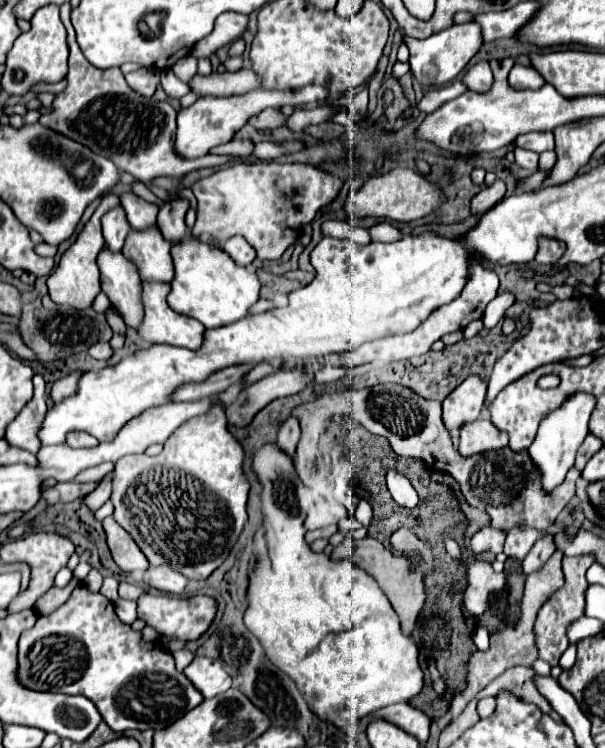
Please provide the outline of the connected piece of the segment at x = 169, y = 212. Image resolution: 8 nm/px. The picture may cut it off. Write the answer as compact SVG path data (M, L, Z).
M173 200L167 202L157 216L157 226L163 234L165 240L169 240L171 244L177 244L181 240L185 240L187 236L187 226L185 226L185 212L189 208L187 200Z

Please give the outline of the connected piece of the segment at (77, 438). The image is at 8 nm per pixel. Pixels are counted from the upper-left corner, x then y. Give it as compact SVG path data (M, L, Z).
M75 432L73 436L69 436L67 444L71 448L93 448L93 446L99 444L99 440L93 438L93 436L89 436L89 434L85 434L85 432Z

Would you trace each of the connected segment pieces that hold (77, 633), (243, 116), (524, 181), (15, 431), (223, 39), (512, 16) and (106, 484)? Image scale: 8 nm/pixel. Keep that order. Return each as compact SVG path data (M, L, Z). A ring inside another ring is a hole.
M79 584L79 586L73 590L71 598L69 598L61 608L57 608L57 610L55 610L53 614L49 614L49 616L41 616L41 618L37 620L37 624L35 624L31 630L25 630L25 632L21 634L21 638L19 638L19 668L17 668L17 680L19 680L21 686L25 686L25 688L29 688L29 690L37 690L37 692L61 692L61 694L83 694L83 696L87 696L87 698L99 708L103 720L107 722L109 728L113 728L113 732L125 732L125 730L163 730L163 728L171 726L173 722L177 722L181 716L185 716L189 710L193 710L195 706L199 706L199 704L203 702L201 692L187 680L185 674L177 672L171 652L165 650L159 642L155 642L155 644L153 644L153 642L145 642L143 636L141 636L141 632L133 630L129 624L123 624L123 622L117 618L112 602L107 600L105 596L101 596L101 594L89 592L85 584Z
M309 84L297 90L253 90L243 96L203 96L193 106L183 108L177 116L177 138L175 154L193 160L209 154L211 148L229 142L239 128L243 128L251 118L261 114L265 108L301 106L301 104L325 104L329 90L317 84Z
M537 170L535 174L531 174L529 178L521 178L517 180L517 194L521 192L537 192L543 188L543 182L549 178L549 172L545 170Z
M41 374L33 376L33 400L19 412L19 416L7 426L5 440L11 446L25 448L31 454L37 454L41 448L41 442L37 440L37 428L41 426L41 420L45 418L47 412L47 386Z
M235 12L221 14L217 18L215 30L195 45L192 55L196 58L210 58L218 49L239 38L239 34L247 30L247 26L249 26L249 16Z
M523 2L505 12L477 14L475 22L481 26L483 42L511 38L513 32L517 32L517 28L521 28L521 24L525 24L525 20L529 20L529 16L533 16L537 8L539 8L539 2Z
M109 472L109 474L97 484L97 488L87 496L87 506L91 506L93 510L101 508L101 506L109 500L111 488L113 488L113 472Z

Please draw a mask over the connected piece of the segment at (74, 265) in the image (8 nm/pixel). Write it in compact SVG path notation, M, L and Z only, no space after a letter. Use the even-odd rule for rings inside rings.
M107 194L99 208L95 210L95 214L91 216L91 220L85 224L85 228L81 230L81 234L77 236L77 240L65 250L65 254L61 256L55 272L47 278L47 286L49 286L49 296L53 302L57 304L67 304L67 306L73 306L77 310L81 308L87 308L93 304L95 296L101 292L101 286L99 286L99 268L97 268L97 254L103 250L105 242L103 242L103 234L101 234L101 218L103 214L107 214L109 210L117 208L117 204L121 204L119 196L115 194Z

